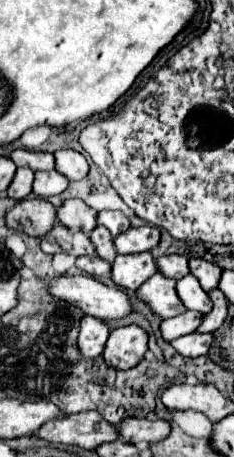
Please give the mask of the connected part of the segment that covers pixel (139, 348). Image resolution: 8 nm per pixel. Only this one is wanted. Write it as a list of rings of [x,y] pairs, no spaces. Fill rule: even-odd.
[[[137,325],[117,327],[109,333],[103,359],[113,369],[131,369],[147,353],[147,333]]]

